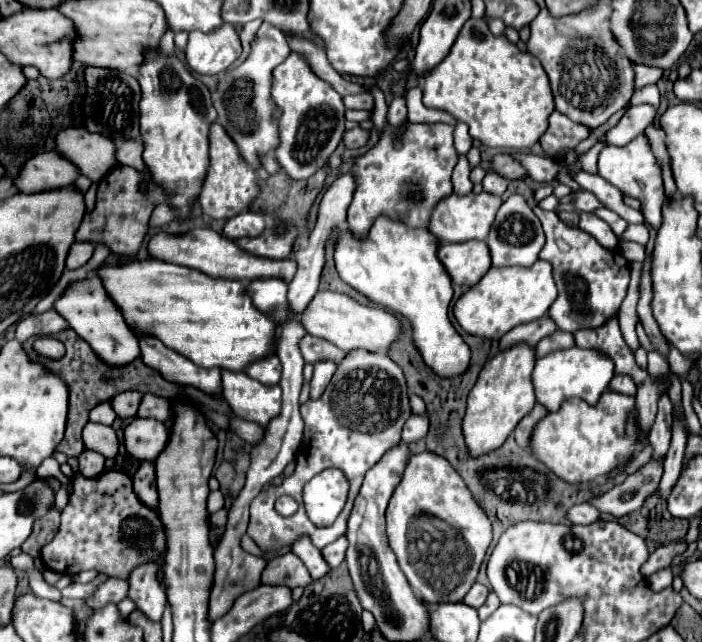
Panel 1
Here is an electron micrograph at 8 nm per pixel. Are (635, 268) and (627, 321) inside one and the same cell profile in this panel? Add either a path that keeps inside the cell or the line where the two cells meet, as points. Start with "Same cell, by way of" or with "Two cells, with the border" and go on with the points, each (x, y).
Same cell, by way of (634, 295)

